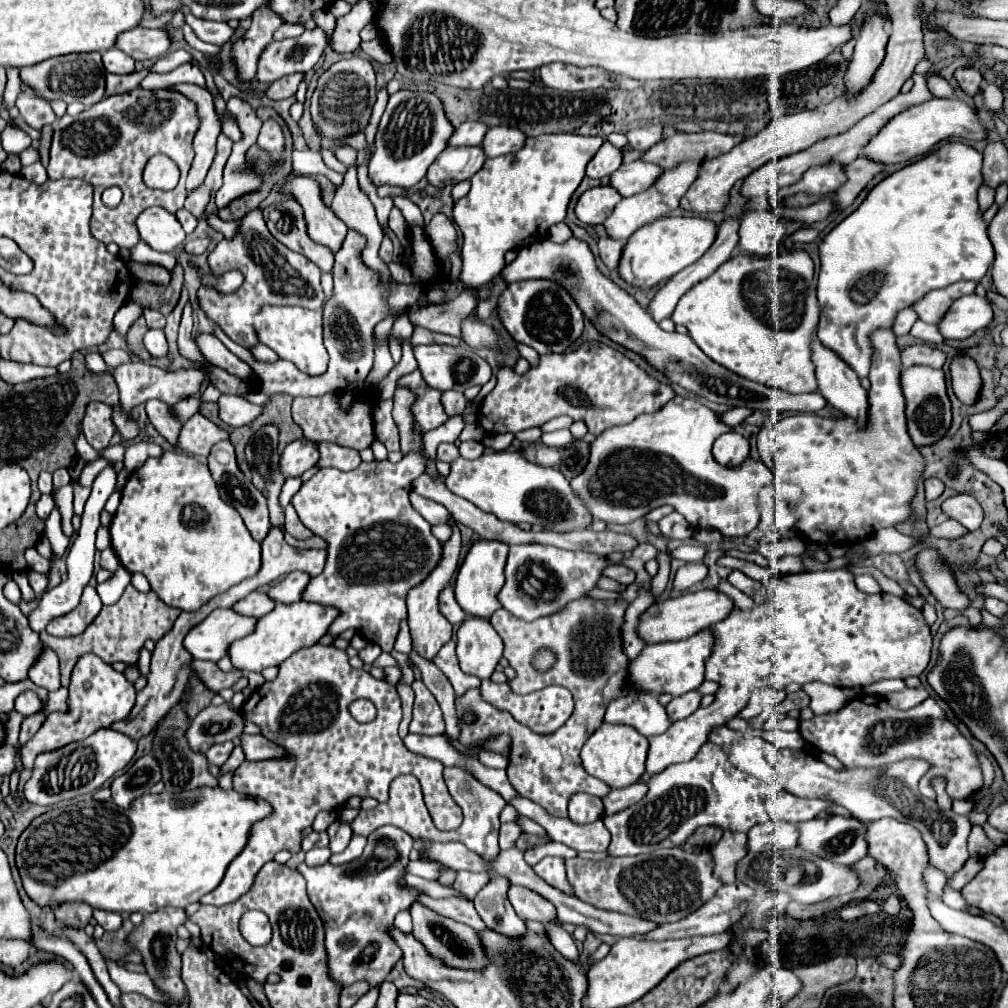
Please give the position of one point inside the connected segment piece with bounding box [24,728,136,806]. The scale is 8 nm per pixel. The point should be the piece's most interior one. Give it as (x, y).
(81, 767)

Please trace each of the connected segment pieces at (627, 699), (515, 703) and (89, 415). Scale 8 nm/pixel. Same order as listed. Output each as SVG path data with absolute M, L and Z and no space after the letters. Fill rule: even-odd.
M630 694L608 704L604 722L626 724L646 738L668 730L670 720L654 694Z
M482 680L480 690L482 690L482 698L486 702L494 704L500 710L508 710L516 720L522 720L524 726L528 726L530 730L534 730L538 734L550 734L550 732L558 730L570 718L572 708L574 708L572 694L566 688L560 688L560 686L548 686L540 692L520 696L520 694L514 694L510 690L510 684L496 684L492 680Z
M90 402L86 408L86 416L82 422L82 432L88 438L88 444L96 450L102 450L110 444L116 434L112 422L112 408L104 402Z

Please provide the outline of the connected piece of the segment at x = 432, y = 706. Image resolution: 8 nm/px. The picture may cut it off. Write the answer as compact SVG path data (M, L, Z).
M414 680L412 690L416 692L416 702L414 702L414 718L410 724L412 734L442 734L444 732L444 718L440 712L440 706L432 692L424 686L422 680Z

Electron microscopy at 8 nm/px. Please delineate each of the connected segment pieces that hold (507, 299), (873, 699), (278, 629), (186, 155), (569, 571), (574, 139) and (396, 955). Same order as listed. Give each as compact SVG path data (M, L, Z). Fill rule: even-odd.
M524 280L518 284L510 284L498 298L498 314L500 314L502 326L518 342L528 344L538 354L564 354L580 338L580 334L584 330L584 316L576 308L576 302L572 300L572 296L564 288L560 288L558 284L554 284L550 280Z
M858 696L840 712L798 720L800 736L820 752L834 754L844 766L882 766L904 758L922 758L932 764L922 778L922 796L936 798L930 784L932 778L946 780L946 792L956 798L968 798L982 788L982 770L972 744L958 732L958 728L944 716L934 698L910 710L892 708L884 696Z
M294 602L294 604L278 604L270 614L262 616L256 624L254 634L232 642L230 658L234 668L244 672L262 672L268 666L280 666L288 656L296 650L314 646L322 636L328 634L328 626L340 616L340 610L334 606L322 606L316 602Z
M134 88L124 94L108 96L96 106L90 106L76 116L76 122L68 114L64 114L60 122L54 122L48 178L84 178L94 186L90 234L102 244L116 242L120 248L132 248L140 240L134 222L144 208L160 206L173 214L183 208L187 192L186 178L194 158L192 140L200 126L200 116L196 110L196 102L176 90ZM154 154L170 156L179 167L180 178L174 189L151 189L142 182L142 170ZM110 186L118 186L124 192L118 208L106 208L100 200L102 192Z
M544 544L510 546L506 562L506 584L498 594L502 608L524 620L536 620L562 610L568 602L584 598L588 590L596 588L606 562L602 556L590 552L572 552Z
M542 134L540 138L528 138L524 148L516 154L488 158L484 168L470 180L470 192L454 202L454 222L462 232L462 284L468 288L482 288L488 284L504 266L504 254L518 250L526 244L540 242L548 236L548 228L566 218L566 208L584 178L586 164L604 144L600 136L578 136L578 134Z
M382 826L368 836L364 854L356 864L332 866L326 862L322 866L298 866L298 872L308 882L308 896L324 922L330 976L342 986L356 980L366 980L370 986L376 986L384 982L390 968L402 958L402 950L392 942L388 930L392 928L394 916L408 910L422 894L406 882L402 884L410 850L412 838L404 830ZM368 860L372 860L372 864L368 864Z

